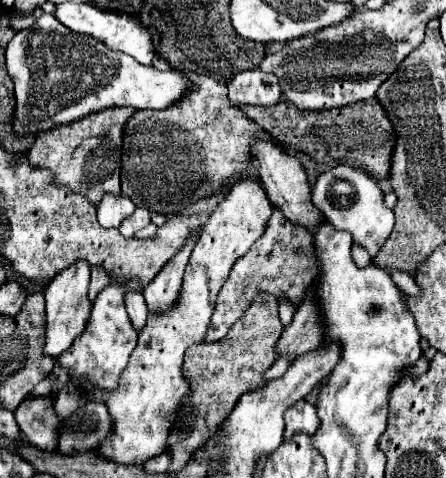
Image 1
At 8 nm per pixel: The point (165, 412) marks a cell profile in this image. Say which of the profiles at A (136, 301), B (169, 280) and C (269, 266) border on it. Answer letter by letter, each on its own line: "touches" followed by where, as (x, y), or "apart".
A: touches (145, 324)
B: touches (182, 279)
C: touches (231, 270)

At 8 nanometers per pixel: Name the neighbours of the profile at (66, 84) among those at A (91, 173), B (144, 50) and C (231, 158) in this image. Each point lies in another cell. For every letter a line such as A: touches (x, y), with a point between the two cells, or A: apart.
A: touches (85, 116)
B: touches (99, 41)
C: touches (174, 101)

